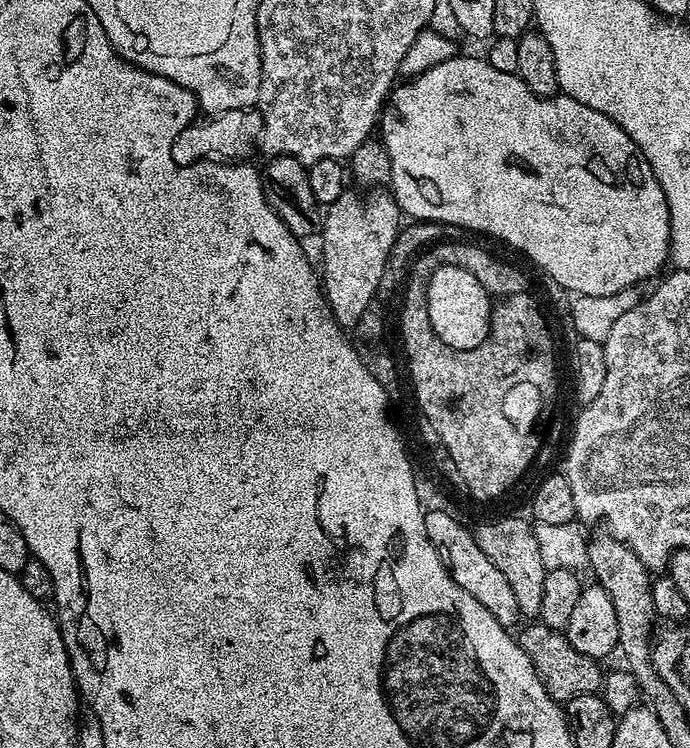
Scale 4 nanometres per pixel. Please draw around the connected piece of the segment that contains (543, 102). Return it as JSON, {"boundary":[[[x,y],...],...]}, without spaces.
{"boundary":[[[457,54],[449,61],[441,62],[430,70],[418,74],[412,79],[397,83],[389,92],[384,107],[380,110],[378,121],[378,138],[390,154],[390,170],[392,179],[390,191],[401,213],[413,221],[457,220],[462,226],[488,228],[499,240],[520,244],[520,249],[528,251],[530,258],[538,261],[536,266],[544,271],[554,283],[576,296],[616,294],[627,288],[635,289],[643,280],[648,280],[663,264],[669,263],[668,247],[670,246],[670,210],[666,206],[666,194],[662,194],[662,186],[658,186],[658,178],[654,178],[654,170],[650,170],[650,162],[638,150],[638,146],[606,114],[598,114],[598,110],[590,110],[590,106],[582,106],[574,98],[557,94],[555,96],[539,96],[522,82],[522,78],[514,72],[494,70],[487,59],[476,56]]]}

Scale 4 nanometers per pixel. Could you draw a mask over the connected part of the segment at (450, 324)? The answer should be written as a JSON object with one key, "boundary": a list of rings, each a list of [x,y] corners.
{"boundary":[[[442,265],[440,269],[436,269],[429,282],[428,306],[434,333],[442,338],[442,342],[446,342],[446,346],[454,350],[474,350],[474,346],[482,346],[482,342],[488,337],[488,327],[492,324],[493,301],[482,283],[469,271],[452,265]]]}

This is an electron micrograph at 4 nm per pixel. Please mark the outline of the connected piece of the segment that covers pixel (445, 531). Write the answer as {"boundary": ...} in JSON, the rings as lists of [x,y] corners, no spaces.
{"boundary":[[[439,506],[425,511],[424,525],[430,542],[444,559],[454,582],[458,582],[458,586],[462,586],[466,594],[474,594],[474,598],[478,598],[478,602],[482,602],[482,606],[486,606],[486,610],[490,610],[490,614],[498,618],[503,628],[515,629],[515,624],[519,625],[522,617],[518,610],[518,601],[514,598],[514,590],[510,590],[510,582],[506,582],[502,570],[498,570],[498,566],[494,566],[494,562],[490,562],[490,558],[482,554],[482,546],[478,546],[468,524],[457,520],[450,513],[443,512]]]}

